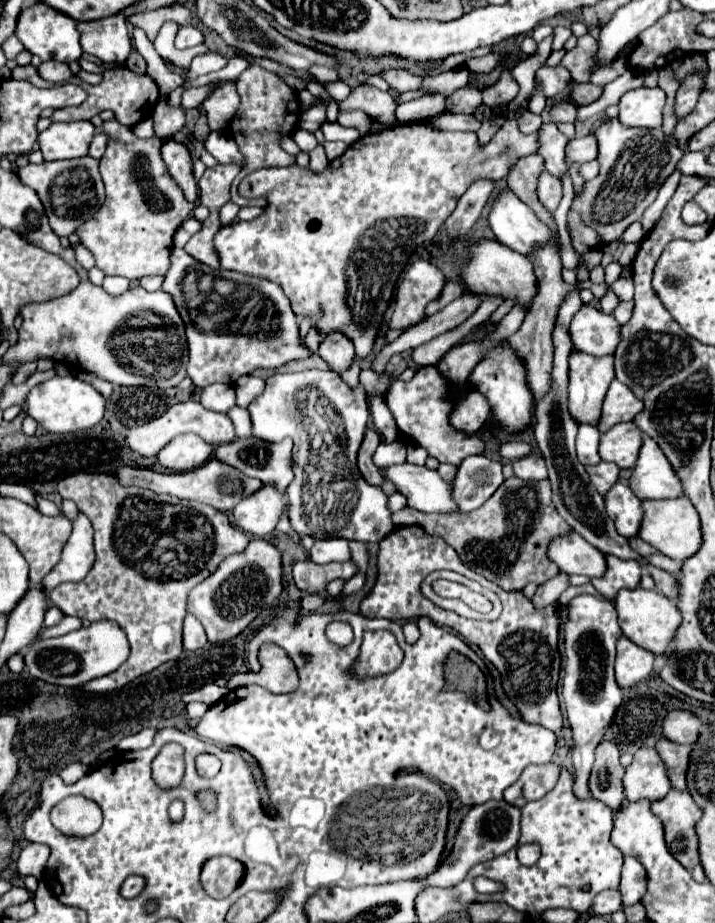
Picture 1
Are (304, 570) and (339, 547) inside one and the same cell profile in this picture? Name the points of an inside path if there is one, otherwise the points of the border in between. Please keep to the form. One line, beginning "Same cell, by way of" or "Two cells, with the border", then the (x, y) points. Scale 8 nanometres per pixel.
Two cells, with the border (308, 558), (312, 560), (312, 562), (321, 565), (332, 562), (342, 563), (351, 561)

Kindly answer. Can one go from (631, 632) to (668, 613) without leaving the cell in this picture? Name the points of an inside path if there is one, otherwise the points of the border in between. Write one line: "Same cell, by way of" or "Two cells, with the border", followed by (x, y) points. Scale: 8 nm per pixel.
Same cell, by way of (633, 627)

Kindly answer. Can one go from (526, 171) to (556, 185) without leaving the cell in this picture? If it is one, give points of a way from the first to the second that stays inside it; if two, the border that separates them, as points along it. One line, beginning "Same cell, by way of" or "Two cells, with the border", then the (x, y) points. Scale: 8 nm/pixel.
Two cells, with the border (545, 169), (541, 173), (541, 175), (538, 176), (537, 195), (540, 199), (540, 202), (543, 204), (543, 207), (546, 207), (547, 213), (553, 214)

